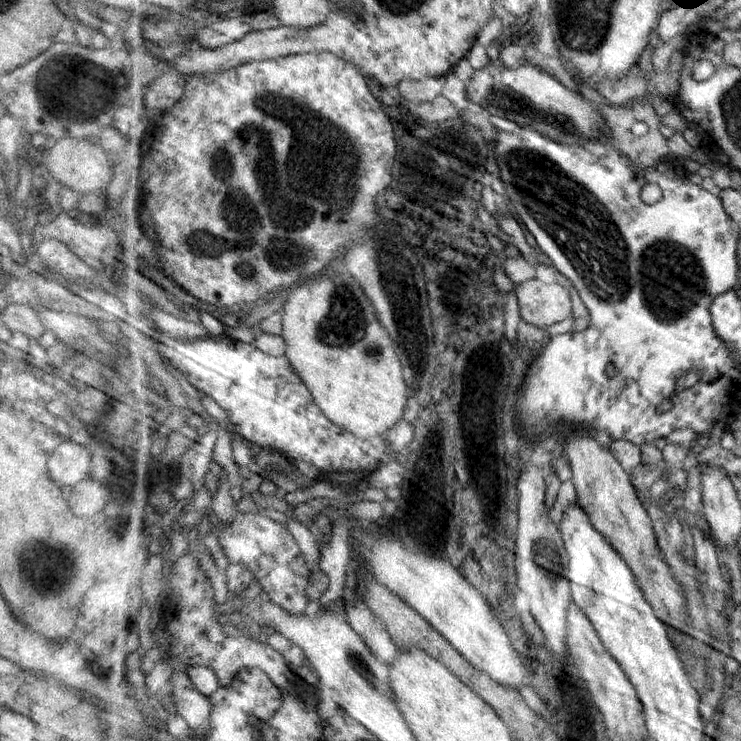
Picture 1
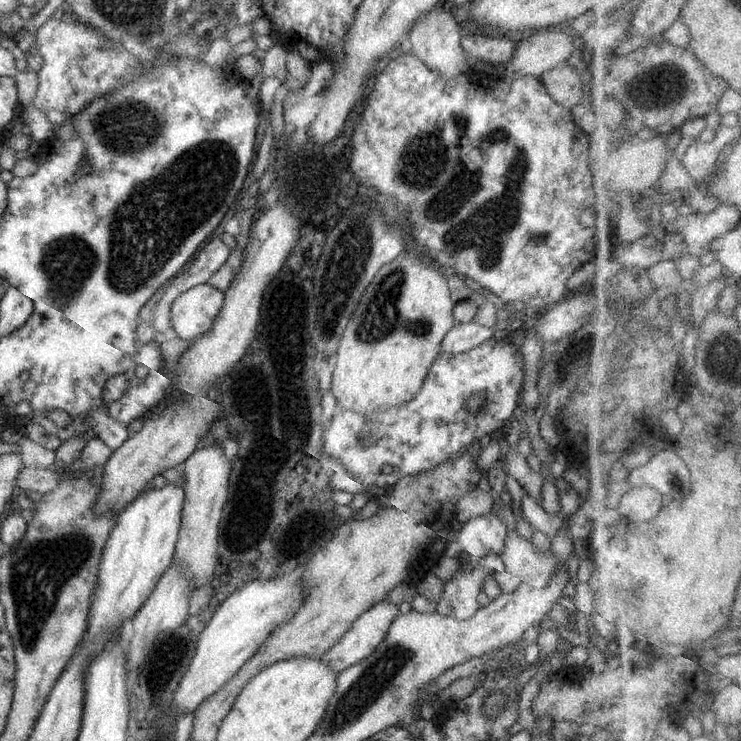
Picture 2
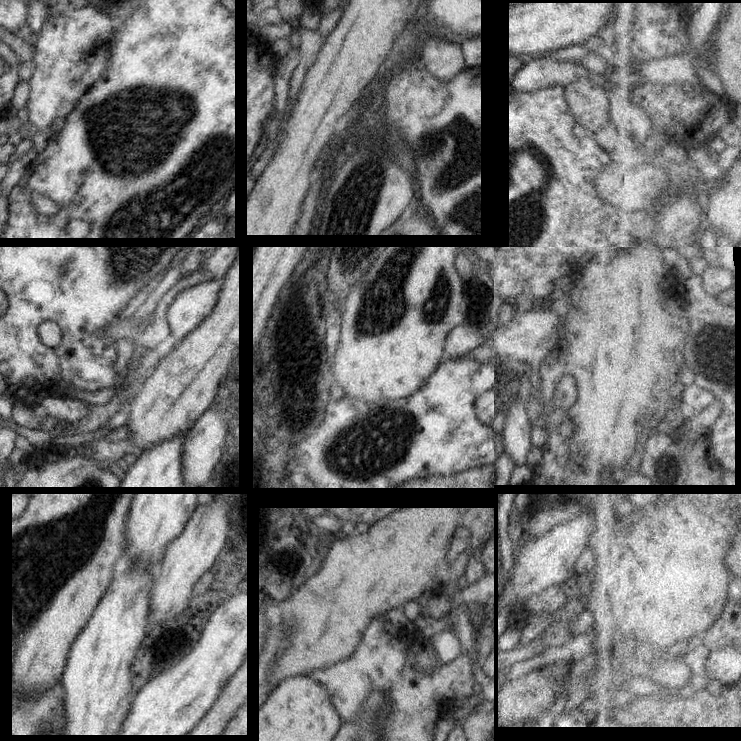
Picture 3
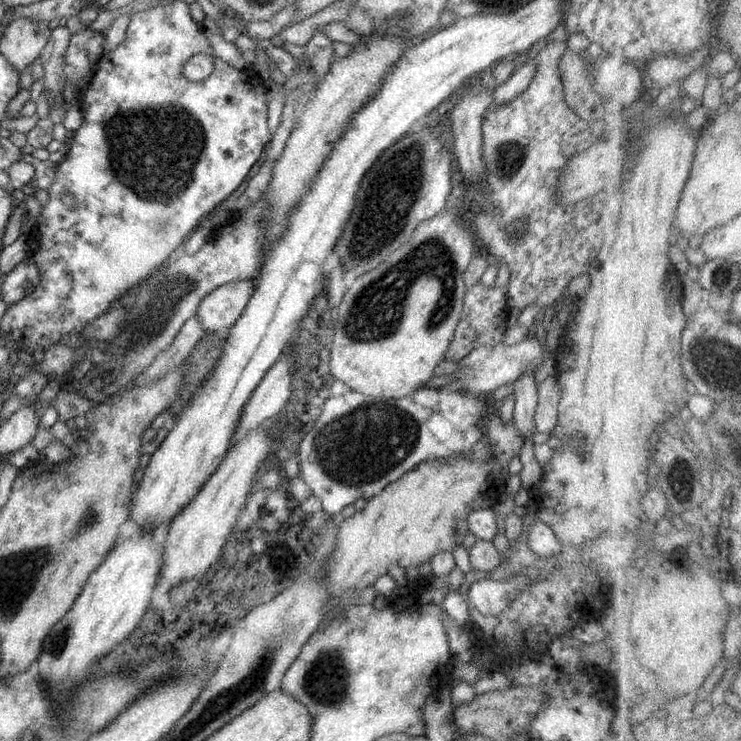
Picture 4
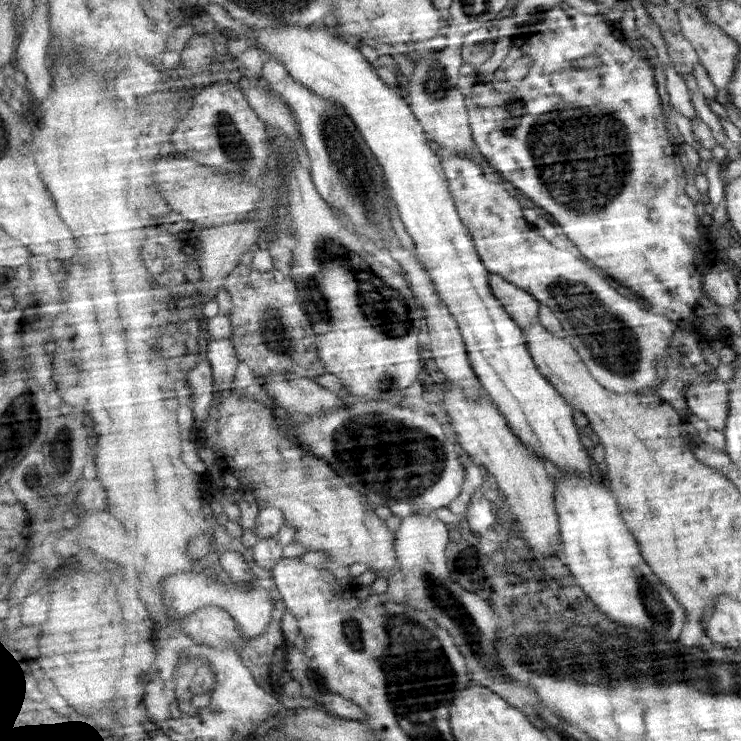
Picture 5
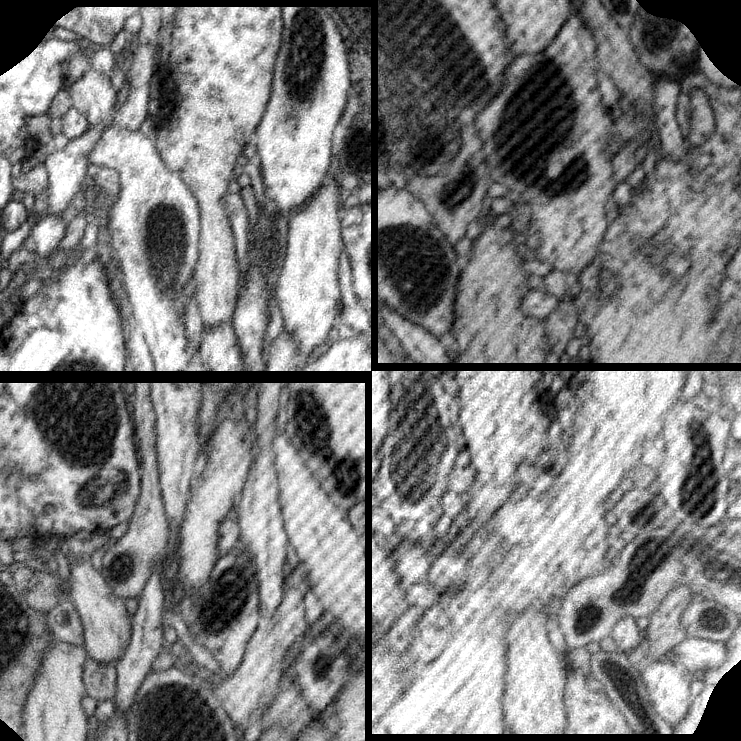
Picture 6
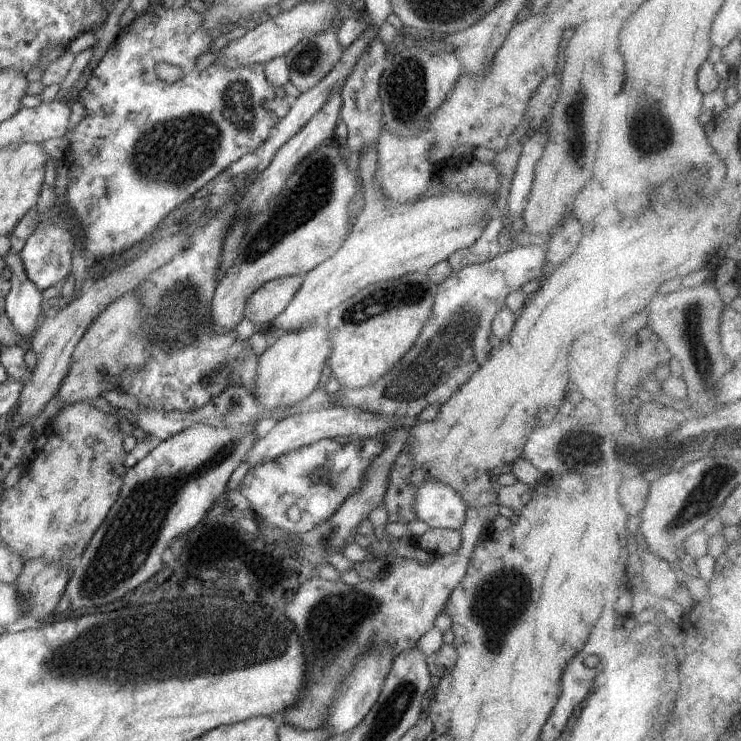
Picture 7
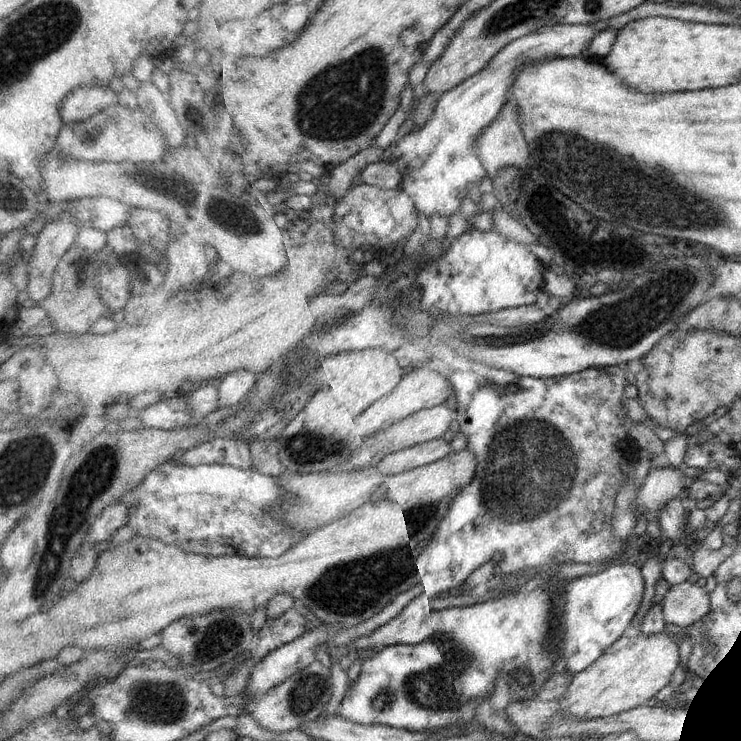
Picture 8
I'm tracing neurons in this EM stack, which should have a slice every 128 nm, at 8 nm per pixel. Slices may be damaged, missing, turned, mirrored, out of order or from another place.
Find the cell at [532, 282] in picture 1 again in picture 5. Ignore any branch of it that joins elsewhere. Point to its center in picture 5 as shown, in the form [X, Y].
[519, 305]

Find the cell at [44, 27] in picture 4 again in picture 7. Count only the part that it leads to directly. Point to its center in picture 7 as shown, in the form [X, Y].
[11, 86]

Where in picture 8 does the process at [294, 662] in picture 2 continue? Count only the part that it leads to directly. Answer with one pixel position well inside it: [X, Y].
[654, 53]

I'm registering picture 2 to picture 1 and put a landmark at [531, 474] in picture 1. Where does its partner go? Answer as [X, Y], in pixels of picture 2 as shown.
[200, 479]

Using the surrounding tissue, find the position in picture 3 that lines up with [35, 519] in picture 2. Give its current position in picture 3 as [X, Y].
[39, 512]

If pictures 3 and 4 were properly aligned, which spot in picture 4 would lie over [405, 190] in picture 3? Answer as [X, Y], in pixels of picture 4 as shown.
[432, 218]

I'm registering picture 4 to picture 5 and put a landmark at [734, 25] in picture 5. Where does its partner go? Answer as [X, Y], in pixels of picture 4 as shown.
[1, 30]

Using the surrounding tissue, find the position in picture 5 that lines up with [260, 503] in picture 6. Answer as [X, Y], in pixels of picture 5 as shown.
[373, 212]

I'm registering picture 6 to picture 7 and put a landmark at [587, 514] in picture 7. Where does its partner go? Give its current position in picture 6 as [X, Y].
[629, 394]

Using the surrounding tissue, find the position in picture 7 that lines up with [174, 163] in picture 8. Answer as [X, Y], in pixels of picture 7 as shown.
[642, 488]

